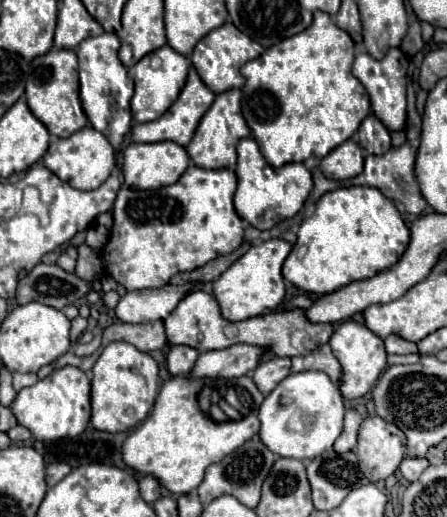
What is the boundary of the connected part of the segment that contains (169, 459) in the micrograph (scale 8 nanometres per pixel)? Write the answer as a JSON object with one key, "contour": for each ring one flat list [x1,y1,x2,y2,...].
{"contour":[[242,375,230,379,230,385,234,385,238,399,246,405,248,413,238,421,218,423,200,409,198,397,204,387,204,381,188,381,186,377,172,377,170,381,166,381,156,397,152,413,124,441,124,463,134,471,156,477,174,495,182,495,196,489,202,483,208,465,222,461,234,449,250,441,260,429,258,409,264,401,264,395,258,391,256,383,248,375]]}

